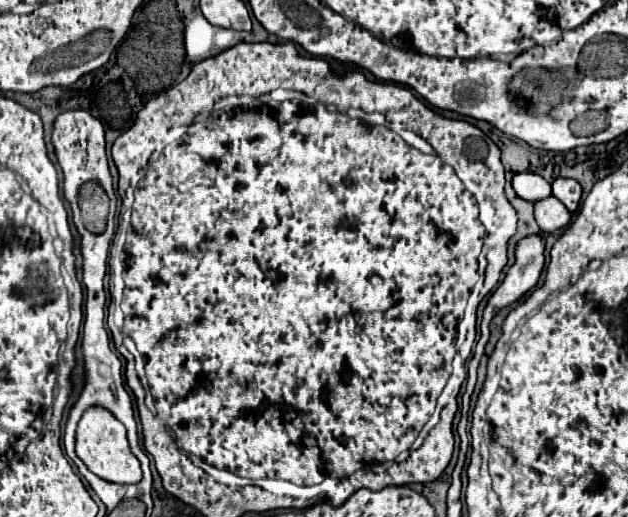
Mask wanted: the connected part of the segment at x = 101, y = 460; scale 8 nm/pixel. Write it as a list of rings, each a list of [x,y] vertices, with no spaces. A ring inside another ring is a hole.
[[[95,405],[83,413],[83,417],[77,425],[75,441],[77,441],[77,457],[87,465],[89,471],[99,475],[101,479],[111,481],[111,483],[125,483],[125,485],[139,481],[139,477],[141,477],[139,461],[129,449],[129,443],[125,437],[125,427],[105,407]]]

